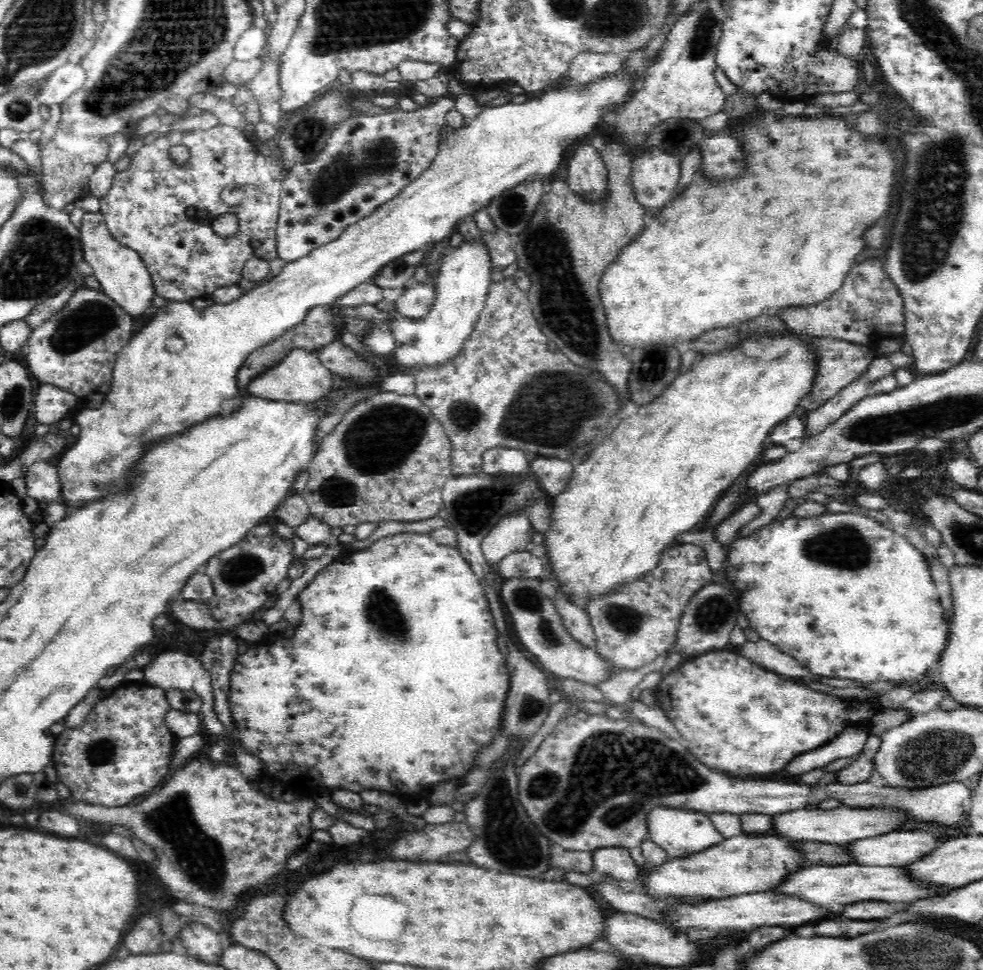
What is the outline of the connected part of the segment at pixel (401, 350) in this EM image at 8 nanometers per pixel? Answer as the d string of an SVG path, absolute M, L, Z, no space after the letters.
M478 237L469 243L447 250L435 285L436 296L430 312L422 318L408 319L397 313L391 322L396 341L394 356L402 366L433 367L455 357L472 332L486 302L492 281L492 257L488 247Z

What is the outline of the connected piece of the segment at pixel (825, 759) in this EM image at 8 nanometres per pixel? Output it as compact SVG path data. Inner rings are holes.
M862 726L844 728L830 742L809 750L809 752L803 753L790 761L786 768L788 774L791 778L799 777L812 770L824 768L835 760L856 757L862 752L864 737L867 733Z

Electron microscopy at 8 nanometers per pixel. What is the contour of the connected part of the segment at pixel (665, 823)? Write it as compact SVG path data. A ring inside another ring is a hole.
M654 807L654 810L650 810L650 814L646 816L646 825L648 825L648 838L661 846L670 859L684 858L688 854L716 846L725 839L711 821L710 814L685 808Z

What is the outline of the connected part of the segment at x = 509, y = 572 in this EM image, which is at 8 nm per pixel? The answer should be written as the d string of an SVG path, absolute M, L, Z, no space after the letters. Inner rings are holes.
M529 551L507 554L496 566L496 572L503 578L539 579L547 570L546 561Z

